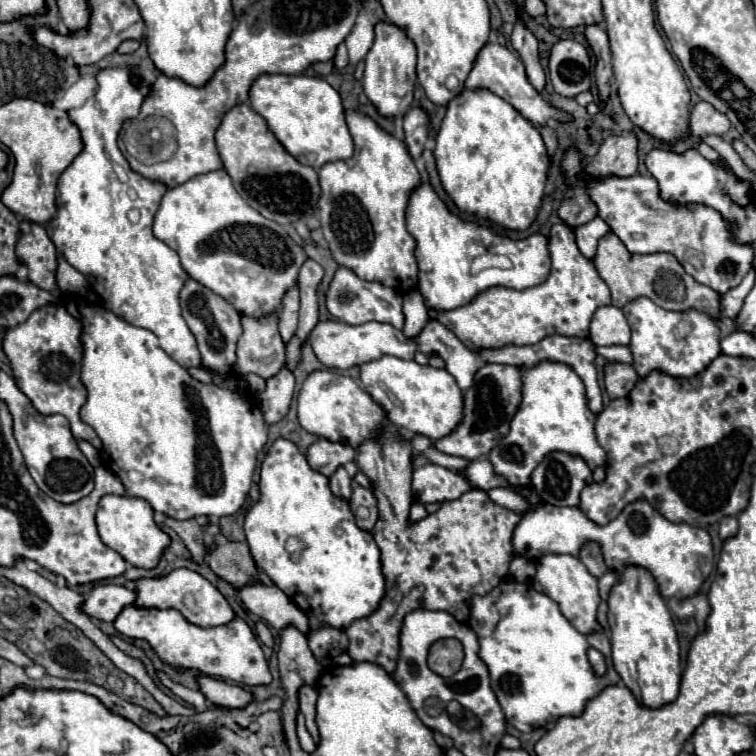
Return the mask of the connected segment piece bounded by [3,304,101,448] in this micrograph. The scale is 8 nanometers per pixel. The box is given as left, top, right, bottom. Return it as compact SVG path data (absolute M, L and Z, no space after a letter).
M49 304L35 310L23 324L7 328L3 336L3 350L9 358L15 384L31 400L31 404L45 416L61 414L69 420L75 440L87 440L101 448L97 432L79 418L79 408L85 404L87 392L79 380L81 370L81 324L67 314L61 304Z

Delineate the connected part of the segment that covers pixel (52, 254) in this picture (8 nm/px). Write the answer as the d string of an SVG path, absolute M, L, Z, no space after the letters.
M31 224L27 234L19 236L17 256L29 270L29 280L53 294L59 294L55 284L57 270L57 248L49 240L45 228L41 224Z

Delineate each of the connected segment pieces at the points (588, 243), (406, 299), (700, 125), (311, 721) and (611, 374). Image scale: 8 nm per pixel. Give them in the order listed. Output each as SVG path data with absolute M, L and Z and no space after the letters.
M597 216L591 222L579 226L575 230L575 238L577 238L577 246L581 250L581 254L585 258L593 258L595 250L597 250L597 242L609 232L609 226Z
M417 288L409 290L403 296L403 314L405 314L405 326L403 326L403 334L413 338L415 334L419 334L423 330L423 326L429 322L427 316L427 306L423 302L423 296Z
M699 102L695 104L693 112L691 112L691 122L689 128L691 132L697 132L697 136L705 136L705 134L717 134L723 136L729 130L729 118L715 110L709 102Z
M301 686L299 688L299 710L305 716L305 724L309 734L313 736L313 740L319 740L319 732L315 726L315 704L317 704L317 690L313 686Z
M607 362L605 364L605 390L611 400L627 396L633 386L637 384L639 376L631 364L619 364L619 362Z

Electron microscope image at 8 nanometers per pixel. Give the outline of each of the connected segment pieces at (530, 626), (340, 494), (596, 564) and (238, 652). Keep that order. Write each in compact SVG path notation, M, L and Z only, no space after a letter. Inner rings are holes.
M503 578L495 590L471 598L467 622L477 634L479 658L491 672L491 688L505 718L519 732L531 732L549 718L581 714L591 698L621 680L613 668L609 636L605 632L577 632L547 594L531 588L529 598L529 584ZM591 646L607 658L607 674L601 680L597 680L587 660L587 648Z
M339 468L339 470L329 478L329 486L331 486L331 492L333 492L337 498L343 498L343 500L349 500L349 498L351 498L351 478L349 478L349 474L345 472L345 468Z
M587 542L581 550L579 550L579 560L587 566L587 570L599 578L607 572L607 564L603 560L603 554L601 554L601 546L597 542Z
M127 606L113 624L115 630L121 632L123 636L147 640L149 646L155 650L155 654L165 664L173 666L177 672L195 670L201 676L223 678L245 686L267 686L273 680L269 672L269 664L263 656L263 650L255 634L241 618L235 618L225 626L201 628L191 624L183 614L179 614L179 610Z

